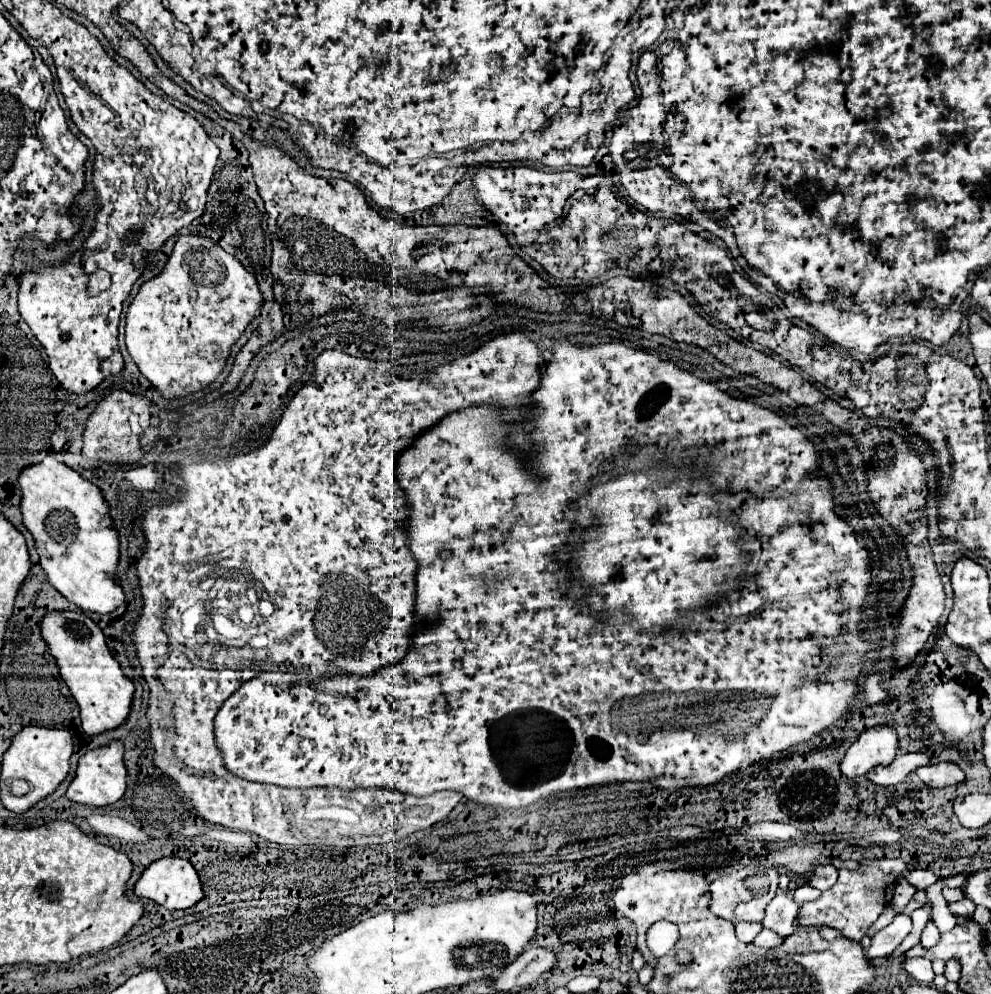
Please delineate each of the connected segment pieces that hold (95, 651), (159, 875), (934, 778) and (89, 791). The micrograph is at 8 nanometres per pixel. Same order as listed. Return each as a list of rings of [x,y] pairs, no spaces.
[[[50,612],[42,620],[42,636],[80,706],[82,730],[88,736],[98,736],[120,728],[130,714],[134,684],[110,654],[102,630],[84,612]]]
[[[160,858],[160,860],[152,862],[144,870],[142,878],[136,882],[134,894],[140,896],[140,898],[154,900],[156,904],[160,904],[168,910],[186,910],[186,908],[192,908],[194,904],[198,904],[204,898],[202,882],[200,882],[194,866],[188,860],[182,860],[182,858]]]
[[[940,762],[934,766],[918,768],[916,774],[928,788],[946,788],[964,782],[964,772],[954,762]]]
[[[112,742],[110,746],[86,752],[78,762],[76,778],[72,780],[66,798],[76,804],[88,804],[88,806],[108,806],[118,802],[126,790],[126,766],[122,756],[124,756],[122,742]]]

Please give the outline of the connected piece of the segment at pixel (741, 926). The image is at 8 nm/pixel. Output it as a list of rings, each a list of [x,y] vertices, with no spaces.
[[[738,922],[736,924],[736,936],[742,942],[752,942],[760,930],[762,930],[762,924],[754,924],[754,922]]]

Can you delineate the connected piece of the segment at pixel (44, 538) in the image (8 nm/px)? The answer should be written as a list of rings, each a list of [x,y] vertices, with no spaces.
[[[54,458],[24,468],[18,486],[24,494],[20,506],[24,526],[36,540],[40,566],[48,582],[82,610],[96,614],[114,612],[124,602],[124,590],[116,582],[120,538],[100,488]]]

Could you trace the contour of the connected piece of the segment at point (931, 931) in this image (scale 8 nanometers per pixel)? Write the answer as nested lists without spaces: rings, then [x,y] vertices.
[[[930,920],[928,924],[926,924],[926,928],[924,928],[924,932],[922,932],[922,946],[924,948],[930,948],[930,946],[934,946],[936,942],[940,940],[940,932],[938,932],[938,928],[934,926],[934,922]]]

